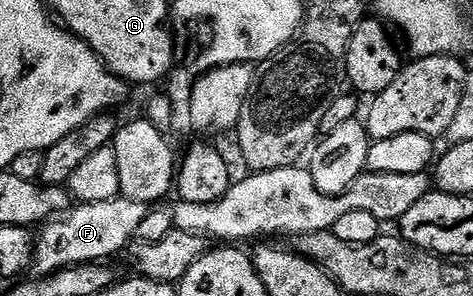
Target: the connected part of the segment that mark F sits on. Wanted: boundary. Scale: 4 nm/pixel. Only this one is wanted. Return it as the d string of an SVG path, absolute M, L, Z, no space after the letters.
M121 195L107 201L78 203L57 219L51 219L41 226L34 242L34 277L47 277L60 269L72 269L75 265L106 263L118 252L125 250L137 238L140 223L144 223L148 206L136 203Z

